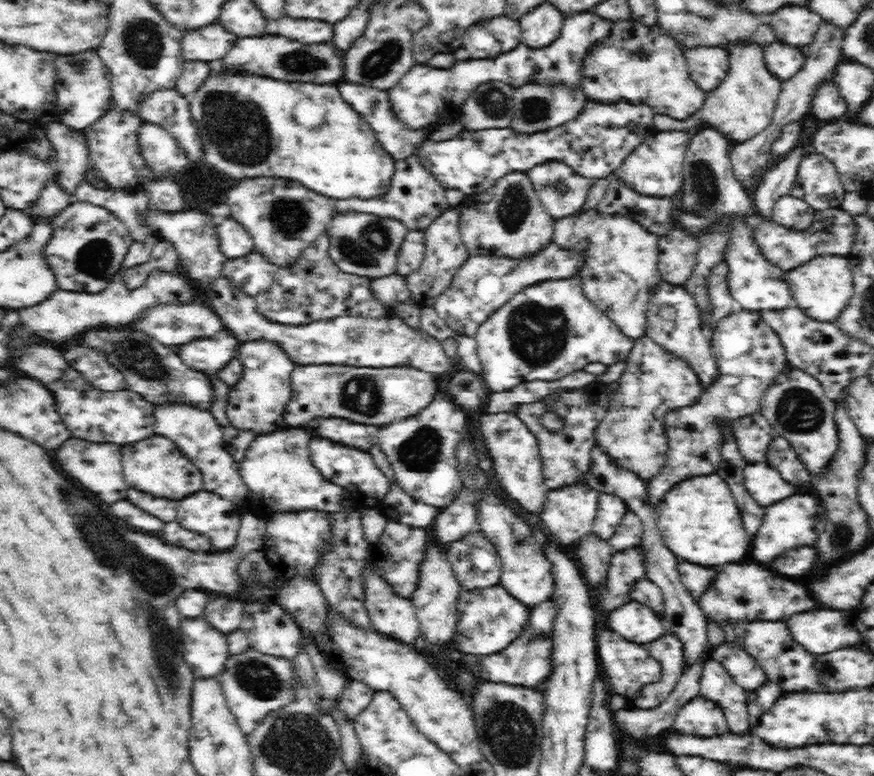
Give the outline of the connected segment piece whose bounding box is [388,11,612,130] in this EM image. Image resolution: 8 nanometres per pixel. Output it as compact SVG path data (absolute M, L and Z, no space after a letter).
M574 12L564 18L560 34L550 44L542 48L532 48L520 41L508 52L498 53L488 58L469 58L457 62L450 68L433 68L425 65L414 65L396 83L388 89L391 102L396 113L411 130L420 130L434 124L438 116L442 116L452 107L459 112L476 87L490 81L500 80L518 88L528 83L566 83L581 84L582 62L591 44L597 40L604 40L611 31L612 21L604 20L596 14L588 12Z

